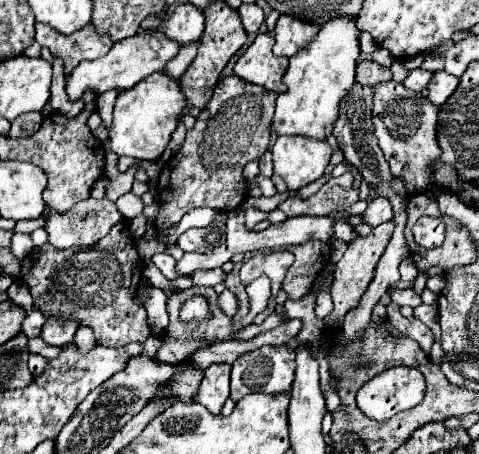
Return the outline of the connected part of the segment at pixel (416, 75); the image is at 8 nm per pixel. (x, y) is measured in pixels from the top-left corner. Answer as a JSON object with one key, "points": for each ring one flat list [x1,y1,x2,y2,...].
{"points":[[412,69,412,71,408,73,408,77,404,79,404,87,406,87,406,89,412,89,412,91,422,91,422,89,428,85,430,77,432,77,432,71]]}

